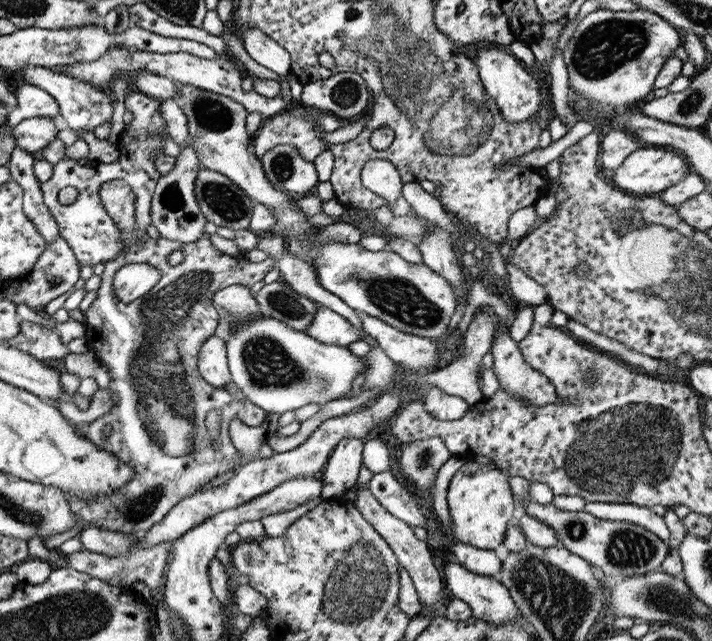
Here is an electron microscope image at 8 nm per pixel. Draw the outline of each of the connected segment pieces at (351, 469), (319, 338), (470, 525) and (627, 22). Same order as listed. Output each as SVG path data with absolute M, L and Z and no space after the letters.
M345 438L338 442L332 449L326 464L323 466L322 473L318 477L321 484L320 498L338 498L350 487L355 486L358 471L362 468L362 443L359 439Z
M325 306L316 307L313 320L309 322L304 333L317 342L344 347L361 339L359 331L346 318Z
M468 457L468 461L450 478L446 491L447 510L451 518L449 530L452 538L479 550L491 551L503 542L507 520L511 517L514 508L508 477L502 474L493 462L492 465L485 466Z
M595 10L581 18L570 30L571 37L563 47L562 57L568 74L568 87L574 92L579 102L589 106L601 106L601 110L625 109L629 104L641 99L650 98L653 84L663 62L674 56L675 48L680 46L680 34L658 15L647 10L631 10L630 12L610 12Z

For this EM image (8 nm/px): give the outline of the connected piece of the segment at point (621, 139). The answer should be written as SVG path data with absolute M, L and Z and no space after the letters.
M614 128L604 134L601 141L599 141L598 161L602 168L606 170L613 170L621 165L625 157L629 156L631 152L643 147L641 142L637 142L637 138L630 133L625 133L621 129Z

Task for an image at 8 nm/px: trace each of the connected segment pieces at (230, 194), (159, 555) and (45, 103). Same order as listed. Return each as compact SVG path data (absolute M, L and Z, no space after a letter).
M199 164L193 184L193 194L195 194L197 206L206 222L211 222L216 228L228 228L234 232L248 228L253 201L233 181L219 172L206 169L204 165Z
M171 541L157 543L149 549L133 550L131 553L123 557L107 557L101 554L91 553L87 550L79 550L68 556L69 567L76 569L78 572L83 572L93 578L99 578L103 582L108 582L111 586L126 587L133 581L139 579L149 587L149 592L154 599L160 598L161 589L163 589L163 568L167 562L167 554L171 550Z
M25 83L17 86L12 92L15 96L15 106L7 113L5 123L7 129L12 128L20 121L33 117L51 117L59 114L59 106L49 94L43 90Z

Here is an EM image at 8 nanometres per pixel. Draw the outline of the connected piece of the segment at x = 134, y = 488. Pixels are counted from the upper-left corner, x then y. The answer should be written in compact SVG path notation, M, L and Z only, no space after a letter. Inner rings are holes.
M121 179L103 182L99 186L99 198L105 212L120 229L119 233L123 235L123 252L104 265L95 298L84 313L87 320L88 343L91 343L88 347L97 354L99 360L103 361L107 368L110 376L107 389L111 391L112 396L111 410L103 417L87 424L84 436L99 450L109 452L120 462L127 464L134 471L134 476L120 490L107 497L88 502L79 501L74 497L65 497L69 511L75 515L75 528L49 536L45 542L49 551L56 550L61 542L78 534L77 527L81 521L87 521L101 529L123 533L139 534L149 530L153 524L163 519L167 511L177 502L202 490L203 486L215 476L226 474L229 470L237 471L246 464L247 461L242 460L242 456L231 445L228 438L228 424L233 418L249 427L259 427L266 420L265 412L254 404L237 401L225 389L219 390L207 384L197 370L197 351L209 335L215 334L218 326L218 312L213 308L210 298L218 290L227 286L235 284L250 286L254 282L259 282L273 268L273 258L267 257L259 263L245 262L235 256L219 252L205 236L198 238L195 242L182 243L167 240L160 235L154 239L145 234L145 240L137 242L134 232L131 187ZM177 248L183 252L183 259L176 265L169 264L167 256ZM133 262L151 264L158 270L160 279L146 294L135 298L132 302L124 303L113 294L113 275L125 264L133 264ZM211 410L217 410L220 417L218 423L220 434L216 438L208 436L208 427L205 424L207 414ZM104 427L110 427L108 434L104 434Z

